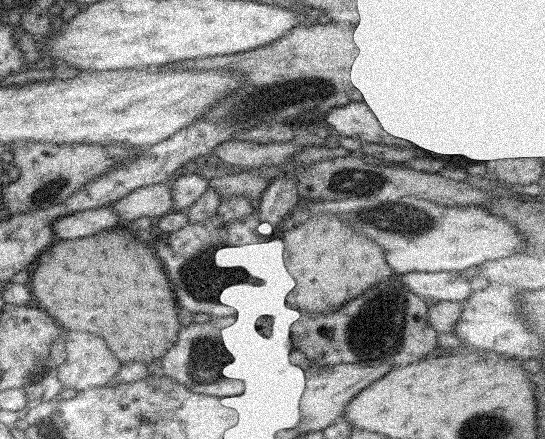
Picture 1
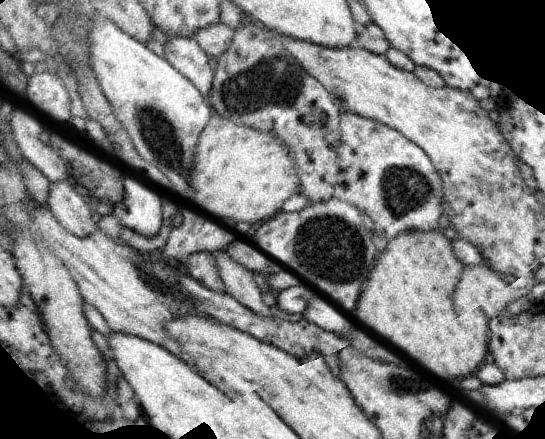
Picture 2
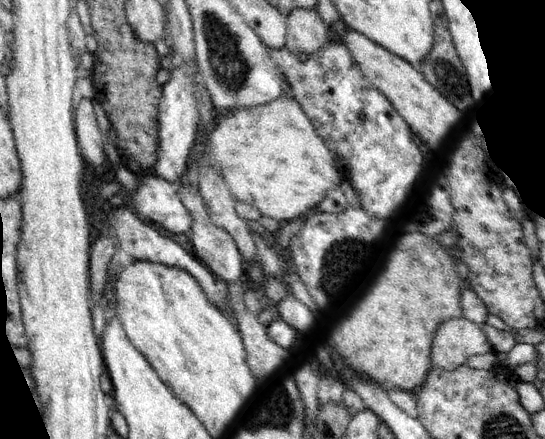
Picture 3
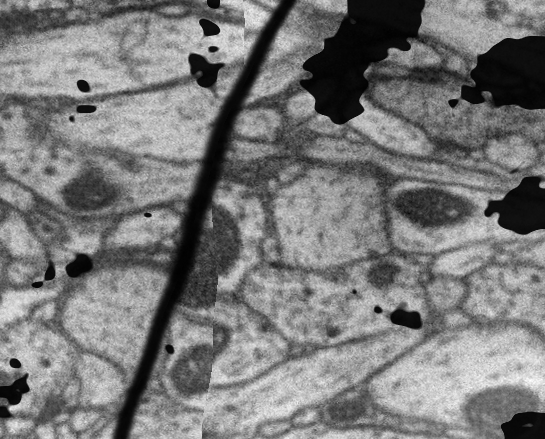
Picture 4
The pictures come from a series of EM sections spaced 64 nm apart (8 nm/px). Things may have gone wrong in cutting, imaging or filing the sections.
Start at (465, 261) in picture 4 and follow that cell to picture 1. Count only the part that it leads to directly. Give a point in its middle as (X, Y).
(445, 287)

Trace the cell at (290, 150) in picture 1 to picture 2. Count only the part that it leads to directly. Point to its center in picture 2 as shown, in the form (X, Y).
(239, 281)

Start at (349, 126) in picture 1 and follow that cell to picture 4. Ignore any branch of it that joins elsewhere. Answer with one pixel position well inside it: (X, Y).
(396, 135)

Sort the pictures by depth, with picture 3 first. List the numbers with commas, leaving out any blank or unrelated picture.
3, 4, 2, 1

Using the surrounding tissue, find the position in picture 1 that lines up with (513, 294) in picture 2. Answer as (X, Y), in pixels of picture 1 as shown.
(67, 363)

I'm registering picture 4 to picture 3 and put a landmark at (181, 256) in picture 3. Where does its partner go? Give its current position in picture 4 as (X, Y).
(266, 91)

